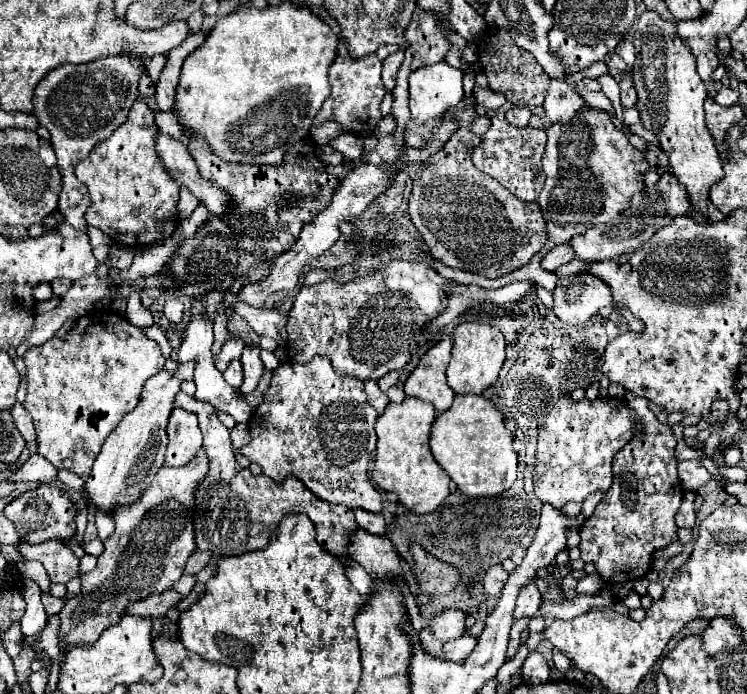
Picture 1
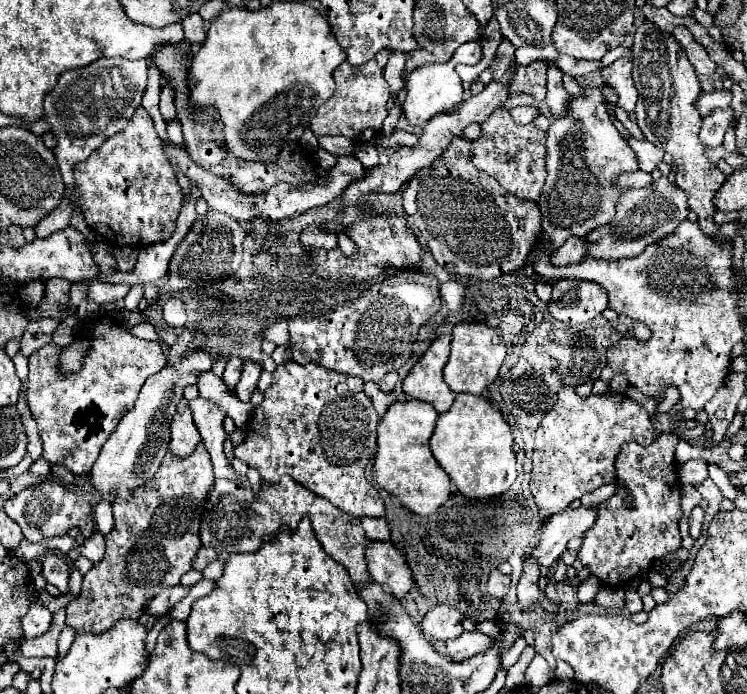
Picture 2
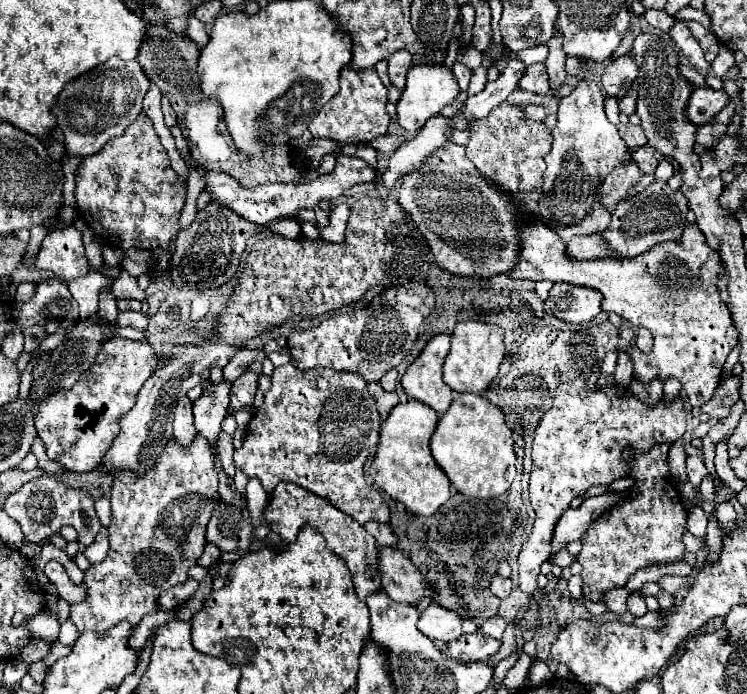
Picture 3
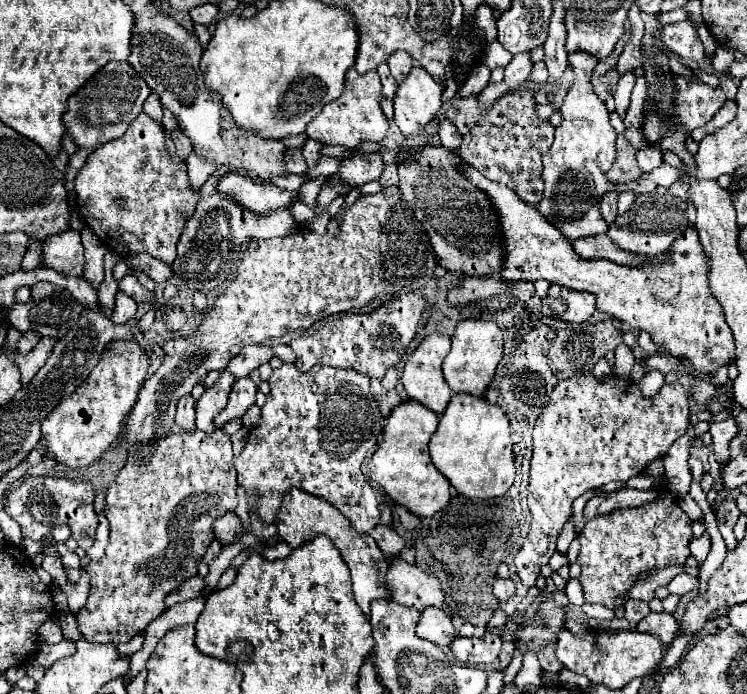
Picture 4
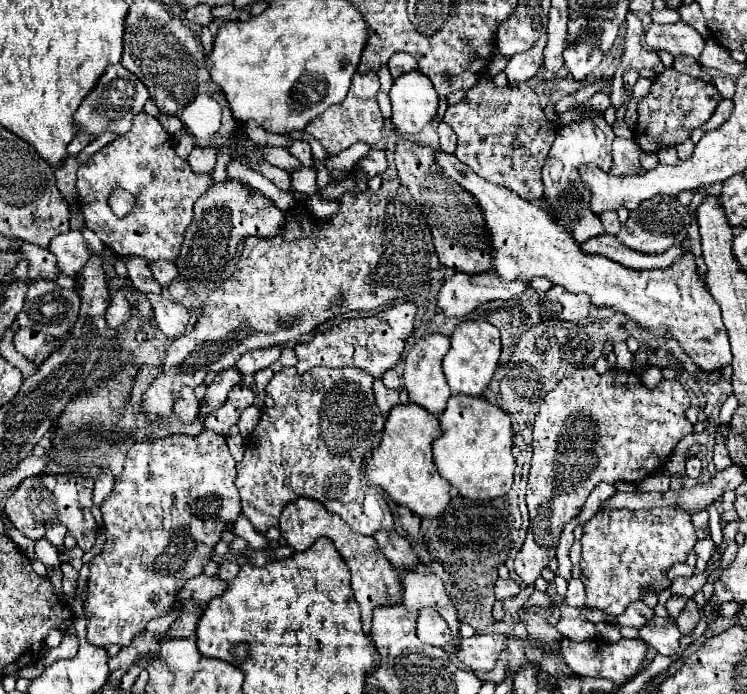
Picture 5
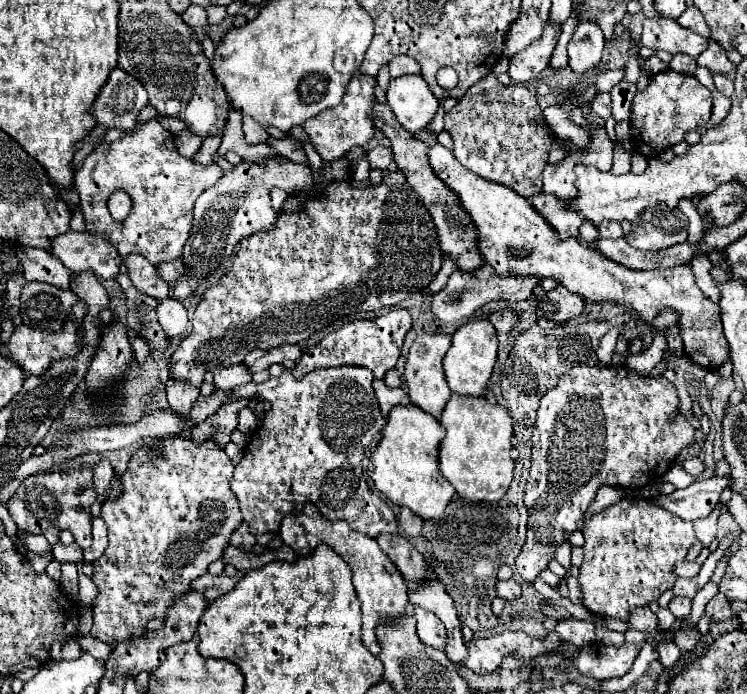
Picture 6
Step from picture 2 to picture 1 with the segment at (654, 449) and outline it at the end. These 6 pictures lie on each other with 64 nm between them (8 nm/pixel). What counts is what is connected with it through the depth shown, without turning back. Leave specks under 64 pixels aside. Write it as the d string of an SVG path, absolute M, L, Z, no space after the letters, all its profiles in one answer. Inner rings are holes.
M632 396L626 400L628 408L640 416L646 426L646 436L638 434L614 456L614 482L604 500L596 506L596 514L588 518L580 530L580 558L592 562L602 580L612 584L634 582L650 570L652 552L664 550L678 540L678 526L674 516L680 508L682 486L676 474L678 460L674 456L676 436L670 426L660 424L648 408L648 400Z

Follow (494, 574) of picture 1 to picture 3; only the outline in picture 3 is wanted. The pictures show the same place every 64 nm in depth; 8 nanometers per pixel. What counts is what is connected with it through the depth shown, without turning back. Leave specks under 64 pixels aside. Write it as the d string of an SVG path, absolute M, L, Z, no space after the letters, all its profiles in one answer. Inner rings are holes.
M494 576L492 578L492 584L490 584L490 590L494 596L498 598L506 598L510 592L512 592L512 580L510 578L502 578L502 576Z

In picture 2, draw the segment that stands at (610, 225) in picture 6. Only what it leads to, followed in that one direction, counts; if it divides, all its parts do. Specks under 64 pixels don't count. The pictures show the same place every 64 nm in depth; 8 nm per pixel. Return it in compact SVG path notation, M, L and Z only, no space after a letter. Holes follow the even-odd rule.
M636 170L636 172L624 172L622 176L618 176L614 180L614 184L622 190L632 190L632 188L642 188L642 186L648 186L652 182L652 176L642 172L642 170Z

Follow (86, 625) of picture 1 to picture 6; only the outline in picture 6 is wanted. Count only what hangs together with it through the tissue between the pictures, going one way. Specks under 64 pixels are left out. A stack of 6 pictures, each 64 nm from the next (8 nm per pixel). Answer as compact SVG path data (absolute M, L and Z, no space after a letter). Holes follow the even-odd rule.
M182 436L160 442L164 458L152 458L148 448L138 450L128 470L120 476L124 484L122 496L118 500L106 500L102 506L102 518L108 526L108 548L102 558L94 562L92 580L100 596L92 604L94 626L90 634L106 644L126 642L136 628L144 628L152 618L164 618L174 598L188 592L190 582L208 572L208 564L222 556L230 534L242 524L236 496L230 492L234 466L226 452L214 442L196 446Z

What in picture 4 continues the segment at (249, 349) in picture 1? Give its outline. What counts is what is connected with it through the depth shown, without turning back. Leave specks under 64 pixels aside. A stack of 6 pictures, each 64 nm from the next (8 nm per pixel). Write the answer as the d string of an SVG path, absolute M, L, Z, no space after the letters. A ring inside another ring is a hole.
M250 376L248 378L238 378L234 382L234 386L232 386L232 392L230 392L226 408L220 414L216 414L214 426L222 428L226 422L230 422L234 418L242 418L244 412L254 404L254 396L256 396L254 380Z

